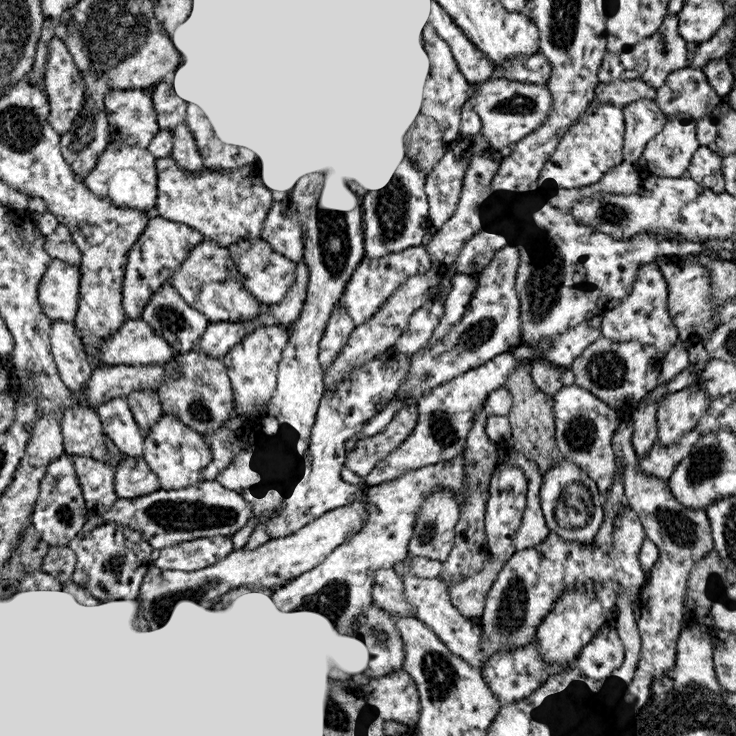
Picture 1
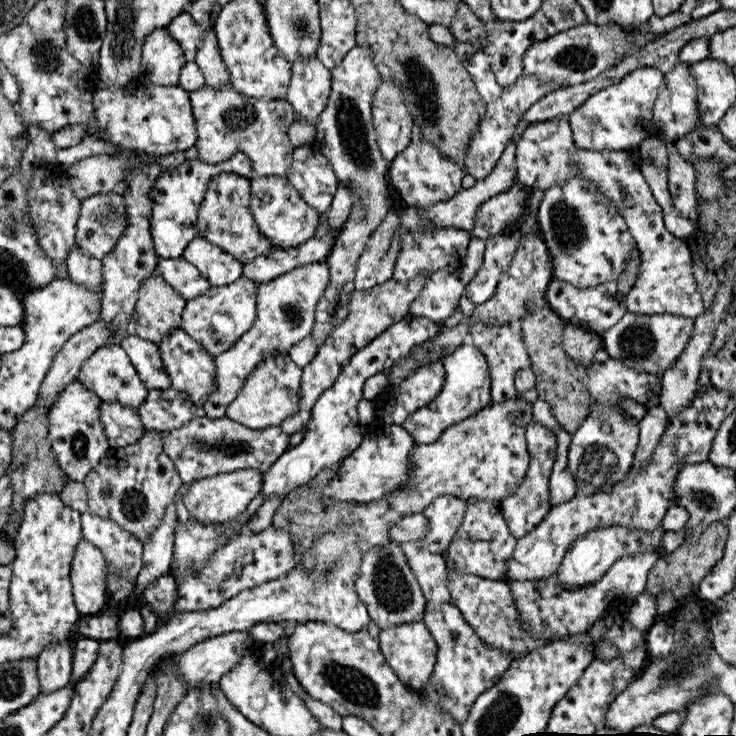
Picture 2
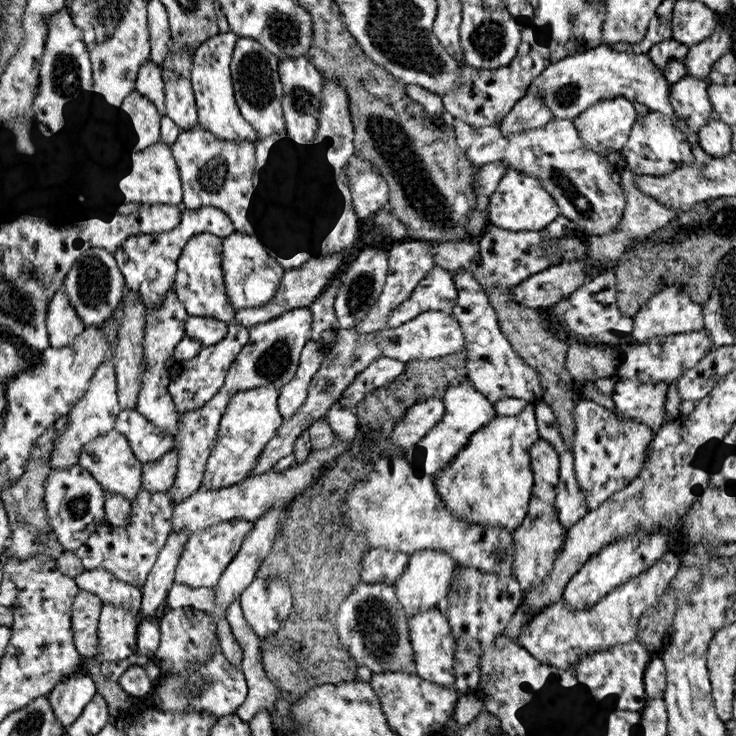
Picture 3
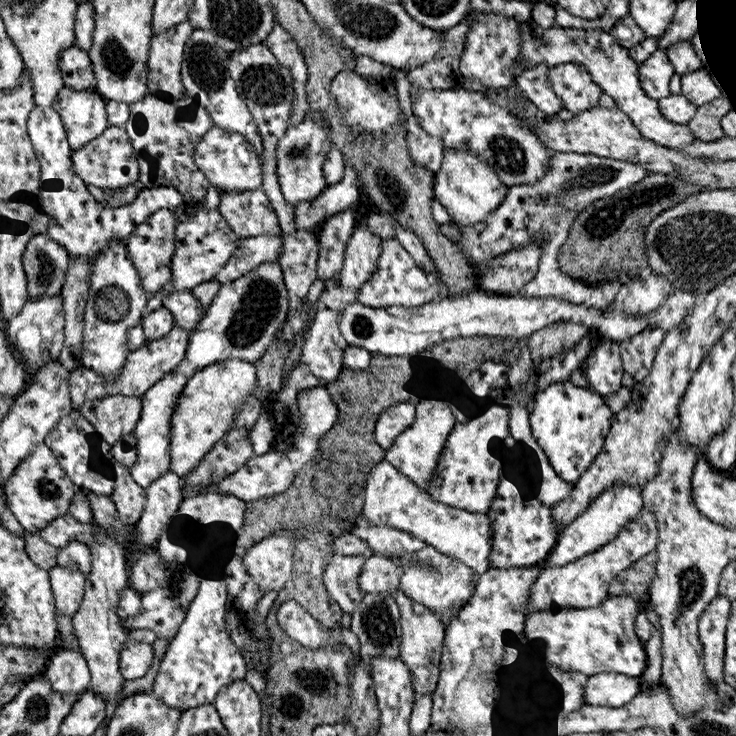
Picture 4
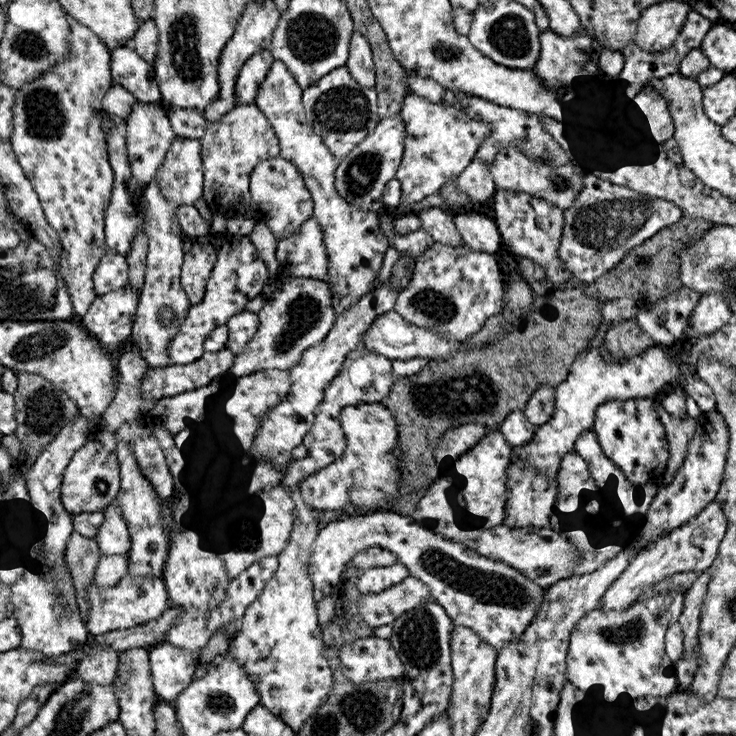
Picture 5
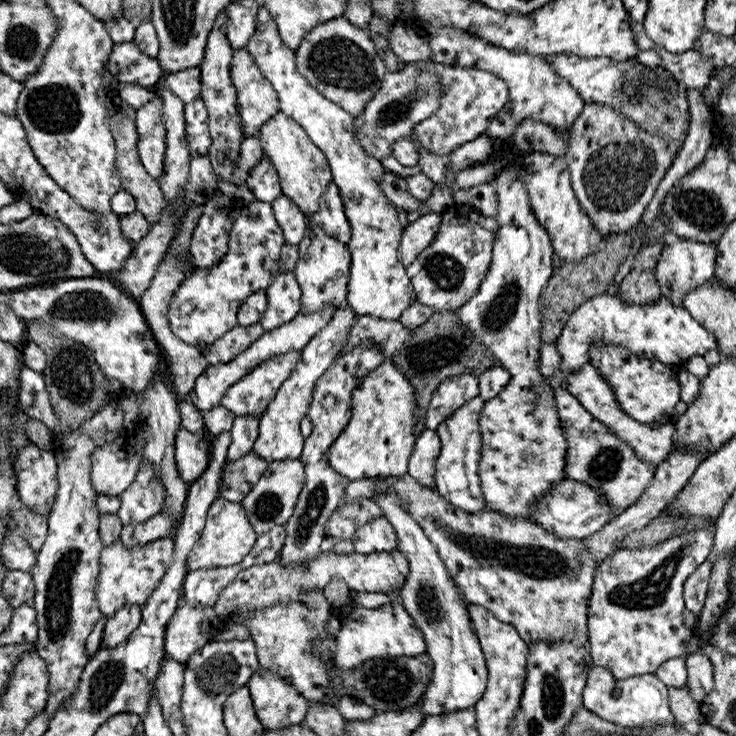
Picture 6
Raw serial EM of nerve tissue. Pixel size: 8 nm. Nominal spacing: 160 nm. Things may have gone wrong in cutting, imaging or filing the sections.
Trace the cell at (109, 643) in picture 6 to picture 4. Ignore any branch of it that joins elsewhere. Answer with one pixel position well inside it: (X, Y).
(68, 671)

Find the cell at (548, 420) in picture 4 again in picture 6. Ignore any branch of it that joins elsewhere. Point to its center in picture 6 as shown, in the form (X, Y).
(647, 387)

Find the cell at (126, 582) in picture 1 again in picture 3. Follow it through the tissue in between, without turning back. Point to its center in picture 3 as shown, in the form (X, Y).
(129, 553)

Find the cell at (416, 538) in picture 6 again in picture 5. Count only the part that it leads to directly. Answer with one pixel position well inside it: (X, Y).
(422, 635)

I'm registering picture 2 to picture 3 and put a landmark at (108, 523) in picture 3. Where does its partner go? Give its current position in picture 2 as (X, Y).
(124, 451)

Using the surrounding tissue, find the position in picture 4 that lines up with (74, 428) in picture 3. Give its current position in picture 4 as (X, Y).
(21, 408)

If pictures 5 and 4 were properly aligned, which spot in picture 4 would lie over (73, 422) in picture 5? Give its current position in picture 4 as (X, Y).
(19, 430)

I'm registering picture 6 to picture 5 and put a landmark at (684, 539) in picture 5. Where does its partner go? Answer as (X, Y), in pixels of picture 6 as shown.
(692, 493)

